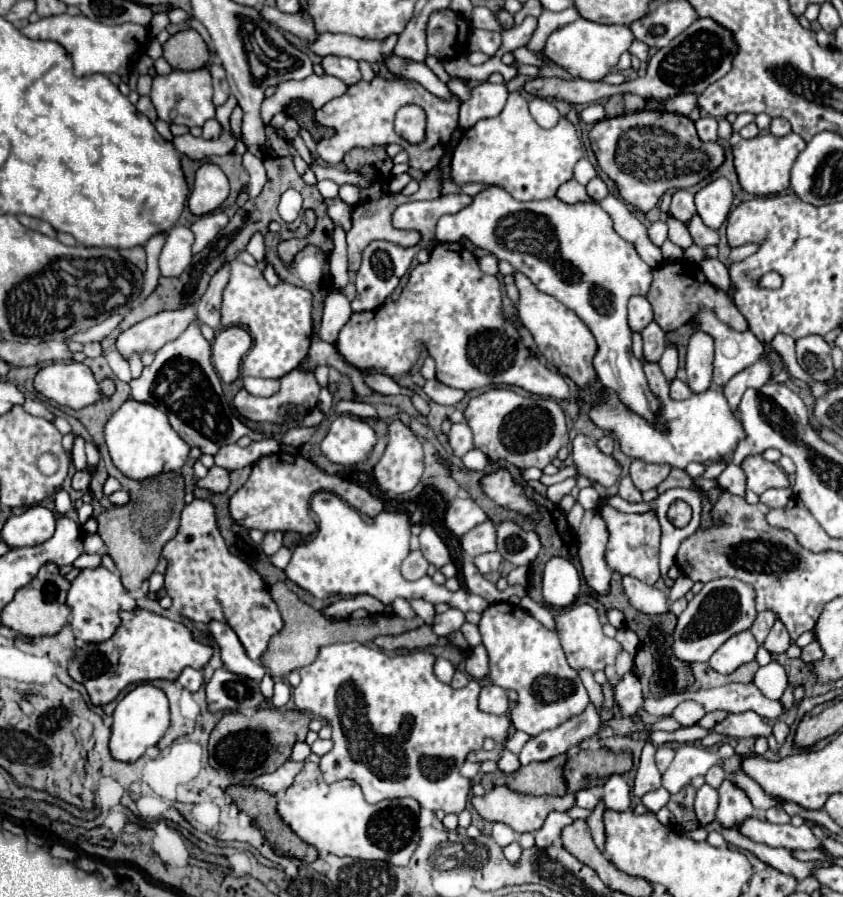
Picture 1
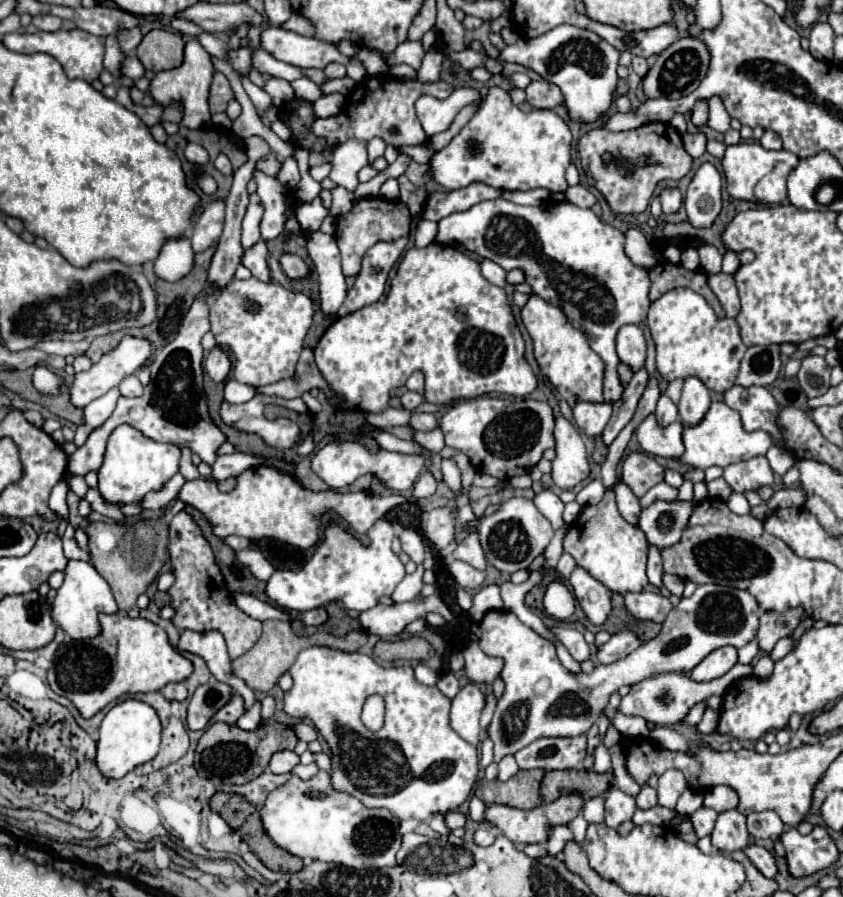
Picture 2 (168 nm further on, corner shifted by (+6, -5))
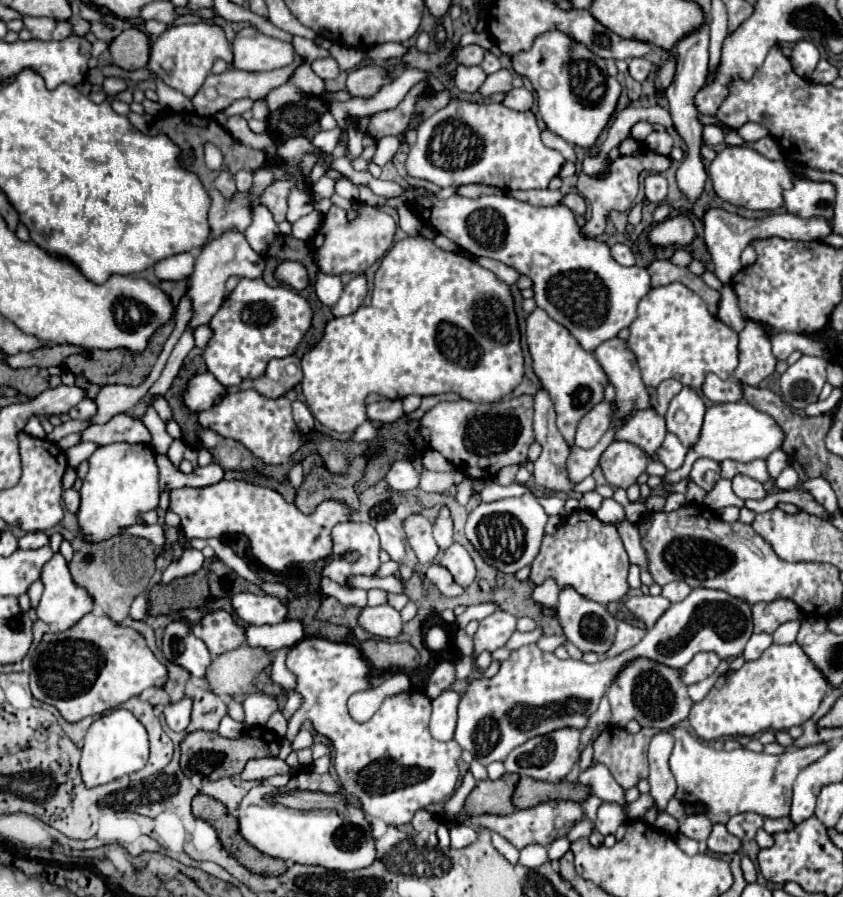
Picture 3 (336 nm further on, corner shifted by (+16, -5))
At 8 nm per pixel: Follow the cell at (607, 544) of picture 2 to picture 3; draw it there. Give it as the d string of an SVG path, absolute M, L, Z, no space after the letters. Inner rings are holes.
M576 510L576 512L572 512L570 516L566 516L560 522L560 526L558 526L558 530L554 534L544 536L540 554L532 562L530 582L540 584L546 578L554 578L560 588L562 586L574 586L586 598L592 598L594 602L600 602L600 604L608 604L608 602L622 600L628 594L628 590L630 590L628 580L626 580L628 578L628 568L630 568L630 560L628 560L626 548L622 544L622 538L620 538L616 526L598 520L598 516L592 514L590 510Z

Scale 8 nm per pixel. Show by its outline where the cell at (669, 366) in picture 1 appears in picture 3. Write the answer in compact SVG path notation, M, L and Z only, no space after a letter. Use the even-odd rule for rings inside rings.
M604 498L602 504L600 504L600 508L596 510L596 516L602 522L616 524L616 522L620 522L620 518L624 518L624 508L614 498Z

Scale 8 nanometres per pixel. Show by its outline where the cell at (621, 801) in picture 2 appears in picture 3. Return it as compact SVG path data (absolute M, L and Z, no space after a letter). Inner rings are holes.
M602 802L600 808L598 808L598 818L596 818L594 826L598 828L598 832L602 832L606 836L606 834L614 834L616 828L620 824L624 824L626 820L628 820L628 814L620 804Z

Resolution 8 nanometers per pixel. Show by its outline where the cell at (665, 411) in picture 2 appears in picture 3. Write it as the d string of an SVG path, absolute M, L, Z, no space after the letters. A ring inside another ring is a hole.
M654 406L646 410L638 410L618 432L616 440L628 440L632 444L638 444L642 450L646 450L654 460L654 450L660 446L666 434L664 418L656 412Z

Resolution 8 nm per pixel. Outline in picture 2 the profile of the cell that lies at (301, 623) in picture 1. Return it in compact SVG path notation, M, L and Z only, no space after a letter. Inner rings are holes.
M266 620L264 622L264 632L262 636L258 638L258 642L246 652L242 654L242 658L236 658L232 662L232 670L238 678L242 678L252 690L258 690L258 692L270 692L272 686L278 682L278 678L288 672L288 668L294 664L296 656L304 650L304 648L310 648L310 646L328 646L328 648L338 648L338 650L344 650L344 652L356 652L360 646L366 644L366 632L350 632L348 636L344 638L336 638L332 634L326 634L326 632L316 632L312 636L296 636L290 628L290 622L288 620Z

